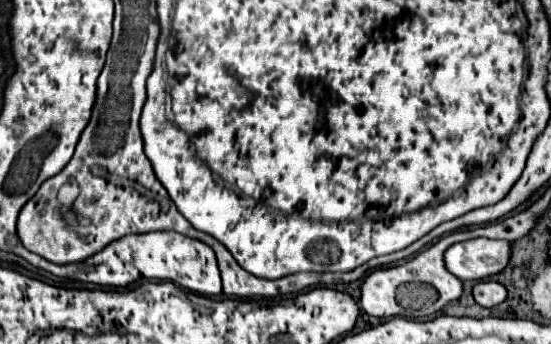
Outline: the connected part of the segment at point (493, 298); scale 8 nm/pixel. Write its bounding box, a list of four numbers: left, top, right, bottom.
[473,282,507,308]

